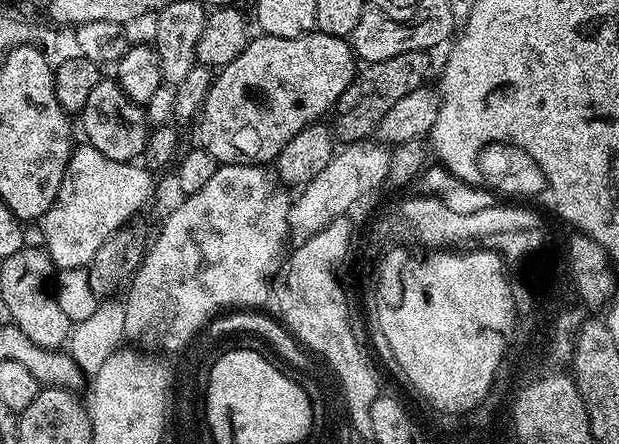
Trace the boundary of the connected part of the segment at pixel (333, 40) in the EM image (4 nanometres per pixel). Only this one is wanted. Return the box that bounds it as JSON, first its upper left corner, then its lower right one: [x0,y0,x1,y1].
[198,30,357,166]

